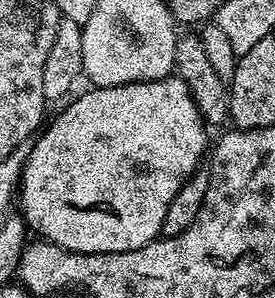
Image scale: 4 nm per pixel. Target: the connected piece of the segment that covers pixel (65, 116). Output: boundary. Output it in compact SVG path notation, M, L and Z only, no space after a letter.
M169 75L157 81L135 81L129 85L92 87L89 93L75 97L73 96L63 106L65 109L53 121L51 118L43 126L42 132L31 142L18 190L18 208L24 218L25 226L31 232L33 229L43 240L53 241L55 245L68 250L69 253L121 253L134 251L138 247L146 247L151 241L161 236L160 228L170 203L192 174L201 168L200 160L203 157L205 160L206 150L210 145L210 137L208 141L207 133L209 130L206 128L205 121L200 117L198 107L195 106L186 83L177 75Z

